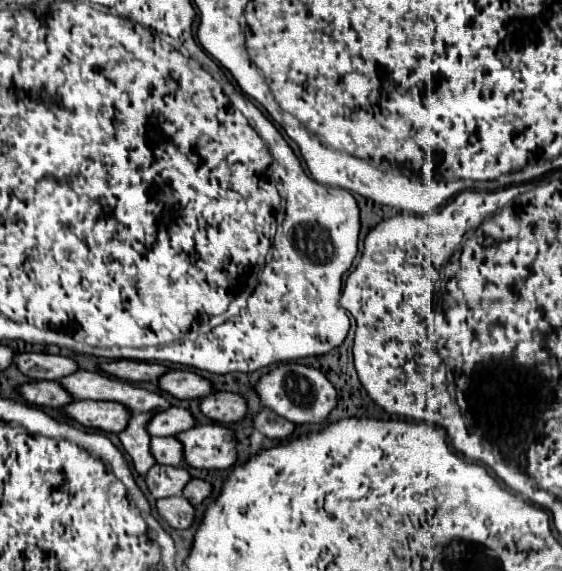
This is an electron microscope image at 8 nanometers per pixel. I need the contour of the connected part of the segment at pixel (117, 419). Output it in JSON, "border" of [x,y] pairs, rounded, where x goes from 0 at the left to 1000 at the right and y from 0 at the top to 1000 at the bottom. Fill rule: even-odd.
{"border":[[[132,701],[114,715],[107,715],[107,722],[153,750],[171,750],[203,760],[224,750],[231,729],[231,722],[224,722],[224,715],[210,704],[167,704],[167,701]]]}

